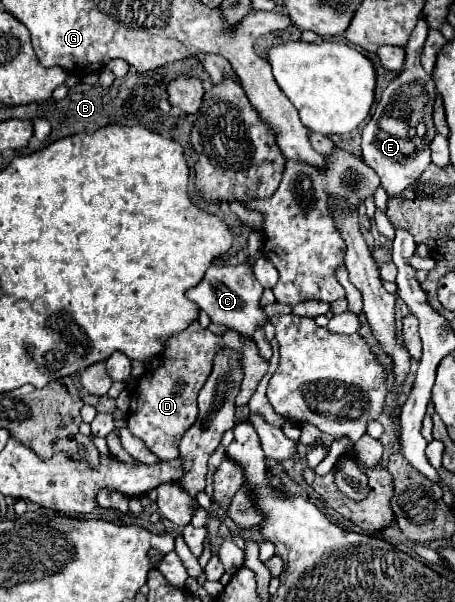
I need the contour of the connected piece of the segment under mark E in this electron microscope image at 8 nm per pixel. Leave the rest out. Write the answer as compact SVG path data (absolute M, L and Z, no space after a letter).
M421 17L405 45L405 63L401 73L383 89L375 113L361 133L361 157L363 161L367 161L367 165L371 165L371 169L375 169L387 195L403 193L405 187L411 181L415 181L415 177L419 177L431 163L429 143L435 137L435 125L433 125L435 81L431 75L423 71L419 63L425 39L427 39L427 23Z

